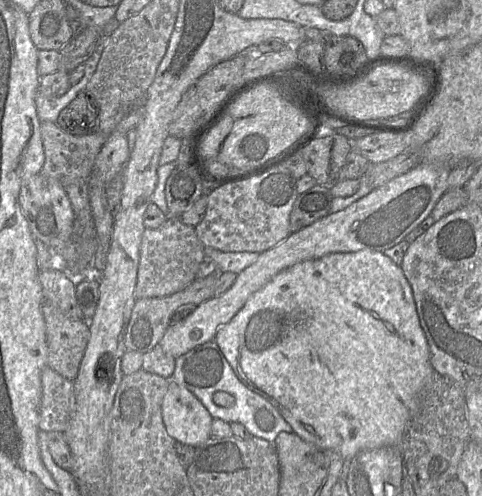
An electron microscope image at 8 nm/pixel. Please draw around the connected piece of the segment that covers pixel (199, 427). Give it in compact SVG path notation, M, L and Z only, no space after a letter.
M170 380L162 402L162 418L168 434L193 448L211 437L213 417L185 387Z

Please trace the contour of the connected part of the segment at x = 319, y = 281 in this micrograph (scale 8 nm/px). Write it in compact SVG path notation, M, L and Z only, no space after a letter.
M373 250L333 253L297 263L274 276L253 293L242 309L226 324L219 326L214 341L231 365L238 379L250 390L272 404L304 441L322 450L337 452L344 461L361 451L397 446L411 416L411 404L426 379L434 371L425 333L420 325L413 291L401 267L384 253Z

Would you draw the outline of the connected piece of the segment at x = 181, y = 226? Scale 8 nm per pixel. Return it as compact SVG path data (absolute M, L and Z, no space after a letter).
M167 218L156 229L145 228L140 245L135 298L164 297L183 290L197 279L204 258L204 246L196 235L195 227L182 223L179 218Z

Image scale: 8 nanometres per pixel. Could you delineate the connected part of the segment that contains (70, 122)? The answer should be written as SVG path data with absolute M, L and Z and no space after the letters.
M84 91L59 113L55 122L64 132L75 136L91 134L98 130L98 106L92 95Z

